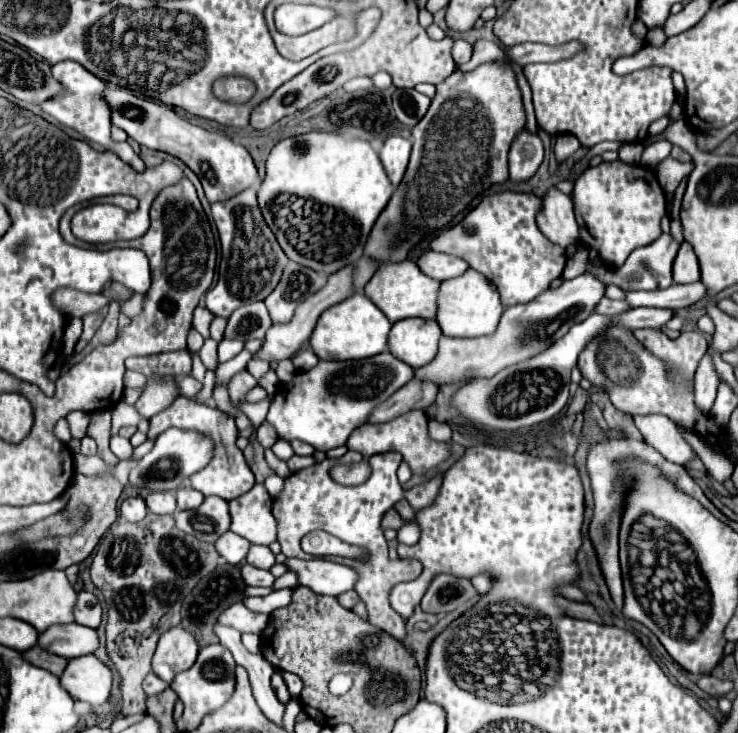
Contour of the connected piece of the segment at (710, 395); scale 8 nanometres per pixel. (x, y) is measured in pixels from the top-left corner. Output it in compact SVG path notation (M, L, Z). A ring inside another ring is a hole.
M706 352L706 356L700 360L698 372L694 376L694 384L696 384L696 404L704 412L710 412L716 398L716 388L720 384L718 374L714 374L714 366L710 364L710 352Z

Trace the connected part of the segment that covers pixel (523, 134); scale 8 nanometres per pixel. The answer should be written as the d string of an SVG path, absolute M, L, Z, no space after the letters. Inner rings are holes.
M526 128L520 130L508 152L510 180L522 182L534 176L538 166L542 164L542 158L544 158L544 148L538 134L528 132Z

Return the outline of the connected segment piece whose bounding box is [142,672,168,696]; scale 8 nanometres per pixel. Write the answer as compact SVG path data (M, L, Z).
M150 672L148 676L146 676L146 680L144 680L144 684L142 684L142 688L144 688L144 692L148 694L148 696L154 696L154 694L158 694L160 690L164 690L168 684L164 682L164 680L160 680L154 672Z

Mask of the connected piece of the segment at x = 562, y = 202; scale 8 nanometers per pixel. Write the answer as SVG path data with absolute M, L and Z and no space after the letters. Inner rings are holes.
M550 188L542 202L544 206L538 214L538 228L550 242L558 246L576 246L580 242L580 228L574 218L570 196L558 192L556 188Z

